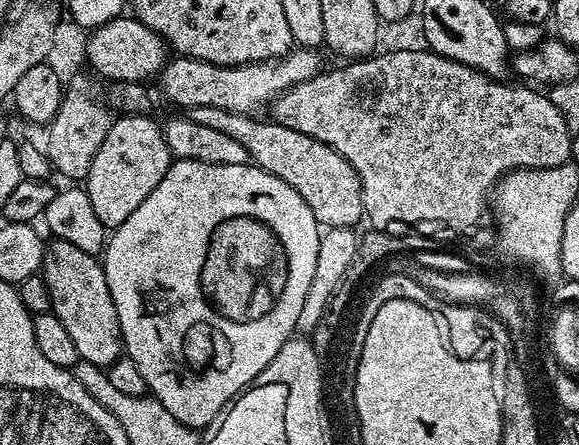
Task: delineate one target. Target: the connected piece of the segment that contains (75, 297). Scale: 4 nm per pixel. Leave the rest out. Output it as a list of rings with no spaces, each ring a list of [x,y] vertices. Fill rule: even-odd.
[[[53,240],[44,247],[39,273],[47,284],[47,292],[51,292],[51,312],[67,328],[80,361],[108,368],[116,358],[122,357],[119,316],[115,312],[115,300],[111,300],[111,288],[107,288],[104,265],[94,255],[79,252],[75,244]]]

